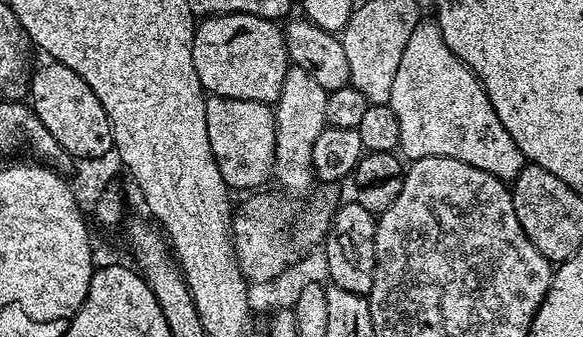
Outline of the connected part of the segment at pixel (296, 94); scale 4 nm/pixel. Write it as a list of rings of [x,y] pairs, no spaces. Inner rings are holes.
[[[290,66],[287,78],[283,78],[283,90],[279,94],[273,108],[275,126],[275,158],[273,159],[272,179],[278,180],[284,191],[305,192],[315,184],[313,167],[311,166],[311,149],[315,146],[315,138],[327,127],[327,98],[329,93],[307,70]]]

